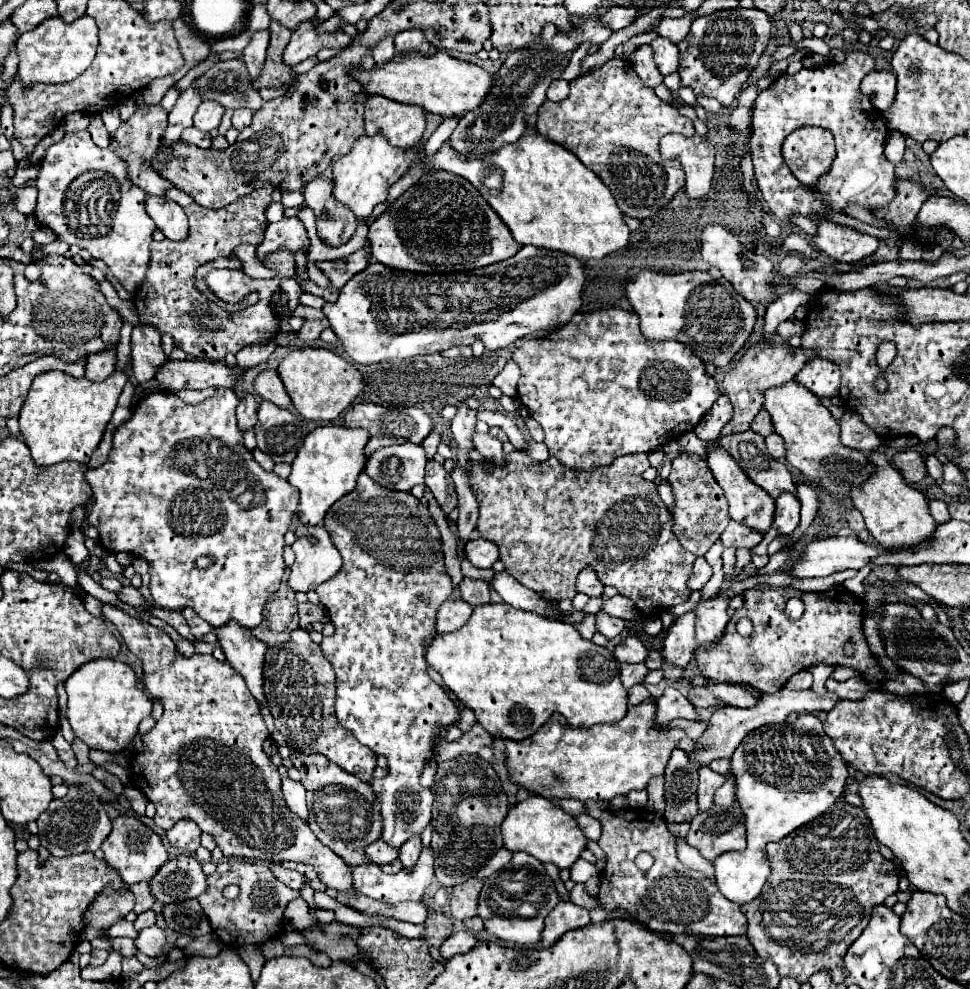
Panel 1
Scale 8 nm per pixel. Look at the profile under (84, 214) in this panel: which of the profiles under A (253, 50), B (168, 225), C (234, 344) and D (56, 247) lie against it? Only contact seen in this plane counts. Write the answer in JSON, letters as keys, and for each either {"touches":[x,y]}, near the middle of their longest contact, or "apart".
{"A":"apart","B":{"touches":[147,213]},"C":{"touches":[147,270]},"D":{"touches":[63,241]}}

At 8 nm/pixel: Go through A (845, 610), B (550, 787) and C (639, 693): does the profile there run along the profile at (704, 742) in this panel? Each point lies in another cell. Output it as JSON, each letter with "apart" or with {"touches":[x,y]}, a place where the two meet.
{"A":{"touches":[773,692]},"B":{"touches":[703,732]},"C":"apart"}

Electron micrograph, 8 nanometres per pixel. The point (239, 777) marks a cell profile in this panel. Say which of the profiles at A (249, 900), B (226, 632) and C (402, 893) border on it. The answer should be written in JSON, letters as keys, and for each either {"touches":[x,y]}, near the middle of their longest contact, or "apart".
{"A":{"touches":[246,860]},"B":{"touches":[244,682]},"C":{"touches":[352,879]}}

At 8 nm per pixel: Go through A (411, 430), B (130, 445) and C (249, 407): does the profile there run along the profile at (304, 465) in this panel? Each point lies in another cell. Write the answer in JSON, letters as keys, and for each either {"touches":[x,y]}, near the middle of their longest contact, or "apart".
{"A":{"touches":[365,429]},"B":{"touches":[298,495]},"C":"apart"}

